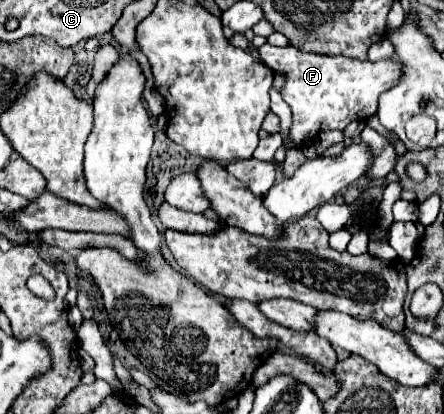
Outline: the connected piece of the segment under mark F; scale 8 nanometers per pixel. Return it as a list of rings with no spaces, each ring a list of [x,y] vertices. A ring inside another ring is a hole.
[[[264,44],[258,48],[260,60],[286,76],[286,84],[282,88],[282,98],[292,108],[292,128],[290,138],[294,142],[306,144],[324,130],[344,130],[352,120],[366,120],[376,114],[378,98],[382,92],[390,90],[398,84],[402,76],[402,62],[396,58],[376,60],[376,62],[360,62],[344,56],[318,56],[304,54],[294,46],[278,48]]]

